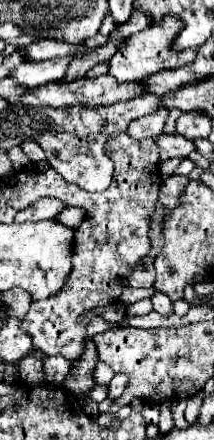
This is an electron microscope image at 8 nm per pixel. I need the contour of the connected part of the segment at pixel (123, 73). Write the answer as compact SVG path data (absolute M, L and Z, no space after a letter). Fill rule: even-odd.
M165 17L161 23L155 23L149 29L131 35L109 59L109 75L113 75L117 83L131 83L149 73L155 73L161 69L177 69L177 67L183 67L185 63L191 63L197 55L197 49L185 49L185 51L171 49L171 43L181 29L183 29L183 23L177 17Z

